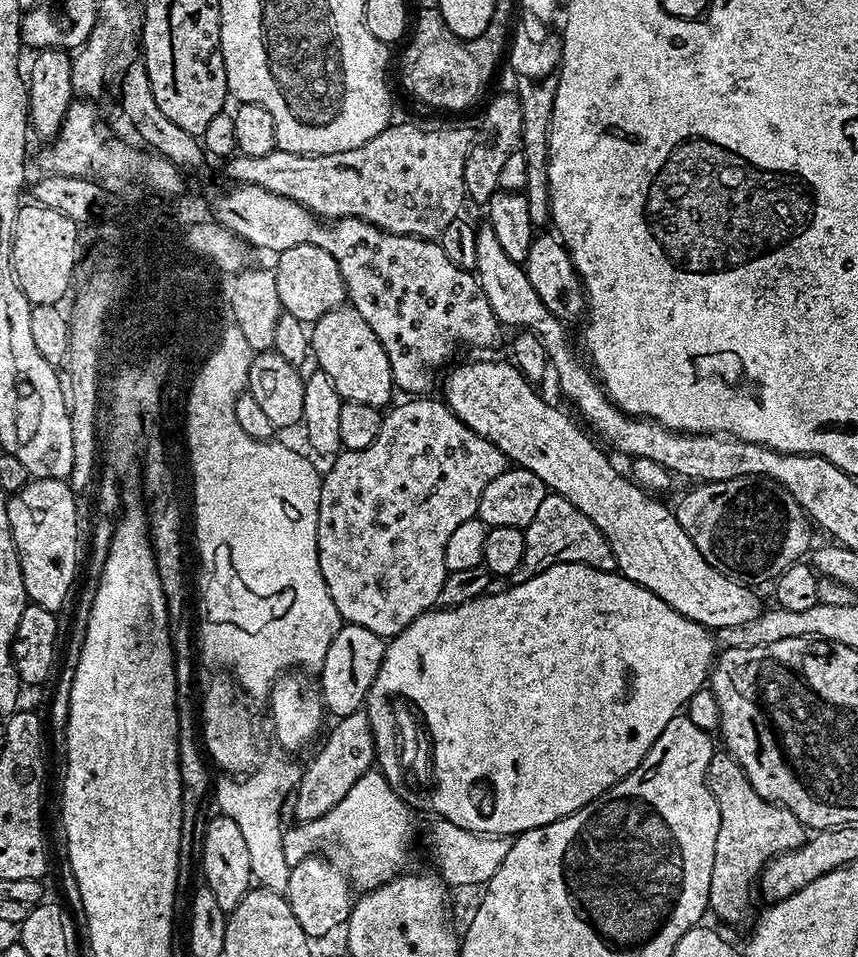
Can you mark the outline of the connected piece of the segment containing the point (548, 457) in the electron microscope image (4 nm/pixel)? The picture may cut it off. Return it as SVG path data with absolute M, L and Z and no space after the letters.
M472 360L469 364L460 364L448 376L448 396L446 403L474 434L494 442L498 450L507 456L513 465L529 468L555 495L564 496L586 518L598 526L598 530L606 539L616 559L616 567L620 575L640 584L653 592L662 602L666 602L678 614L698 622L704 628L715 630L726 626L742 626L762 611L762 603L755 596L749 585L732 580L726 574L714 570L702 554L698 554L698 546L690 542L690 534L678 526L678 518L671 507L663 504L663 499L649 494L635 480L624 476L608 461L608 456L563 412L552 404L547 404L533 385L520 373L515 364L504 360Z

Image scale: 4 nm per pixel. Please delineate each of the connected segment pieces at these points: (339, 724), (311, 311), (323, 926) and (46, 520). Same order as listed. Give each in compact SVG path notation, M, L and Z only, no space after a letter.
M361 710L349 716L339 717L335 721L332 733L325 735L324 749L309 762L301 771L300 783L296 785L294 793L294 804L296 800L297 821L307 822L322 818L346 794L350 794L350 786L358 782L367 772L373 771L376 764L376 747L374 746L374 734L368 721L367 711Z
M290 246L290 250L278 253L275 260L274 271L281 309L294 314L294 318L304 321L305 325L315 324L318 318L322 318L322 314L345 303L342 270L338 270L338 262L334 262L334 258L330 258L330 254L322 250L322 246Z
M313 854L302 862L292 865L288 885L283 892L288 899L290 910L294 910L294 918L298 918L298 926L302 926L304 933L310 938L316 936L328 936L335 928L343 929L348 922L348 916L352 912L354 903L354 889L343 867L335 868L328 860L323 860L323 855Z
M54 478L29 479L23 488L8 496L8 521L28 599L55 613L61 611L60 607L72 592L76 563L82 554L78 544L81 521L76 518L76 502L78 496L72 492L69 481Z

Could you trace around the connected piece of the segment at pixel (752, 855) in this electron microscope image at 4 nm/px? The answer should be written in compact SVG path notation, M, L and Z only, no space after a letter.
M727 750L713 751L708 767L708 789L714 794L714 802L718 802L720 811L720 825L718 826L718 842L714 842L714 874L710 874L710 894L708 895L709 909L717 912L728 924L736 924L748 912L748 895L753 895L754 885L757 883L760 872L769 860L780 856L784 852L802 846L806 839L804 825L790 814L780 804L770 804L762 799L758 790L750 786L742 766Z

